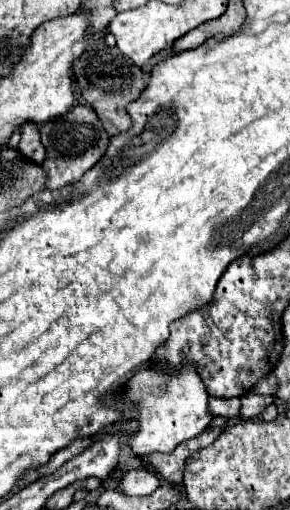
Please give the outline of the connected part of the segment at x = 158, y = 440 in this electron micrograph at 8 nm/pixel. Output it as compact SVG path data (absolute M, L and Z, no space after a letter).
M183 364L173 372L141 368L125 388L139 418L139 426L129 440L129 446L137 456L145 456L149 452L171 452L171 448L175 450L181 442L199 436L213 420L209 410L209 392L201 382L195 364Z

